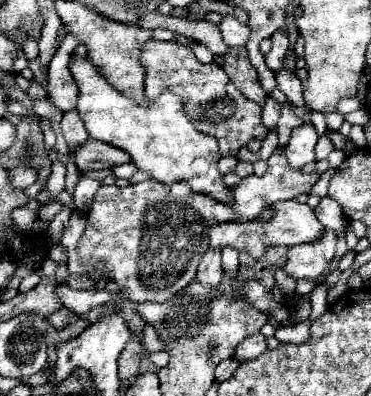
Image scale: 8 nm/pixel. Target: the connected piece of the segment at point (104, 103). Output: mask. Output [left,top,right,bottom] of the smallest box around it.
[68,56,232,202]

